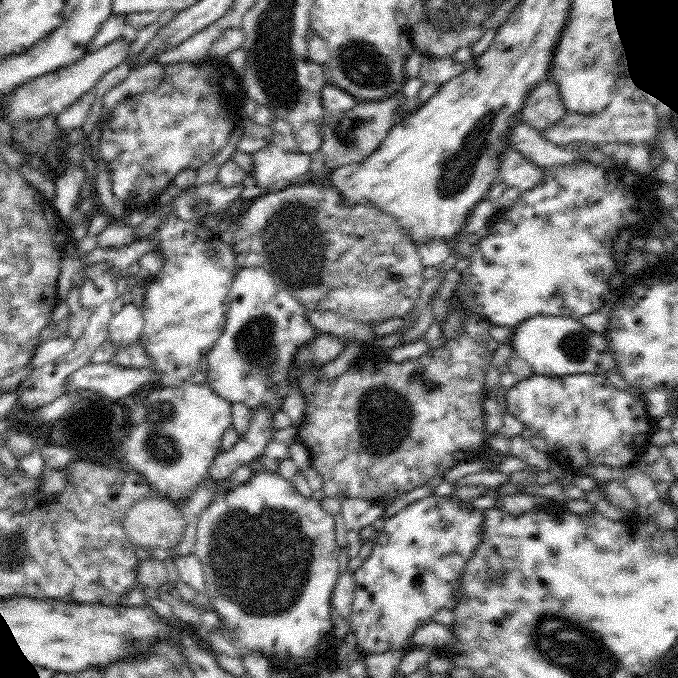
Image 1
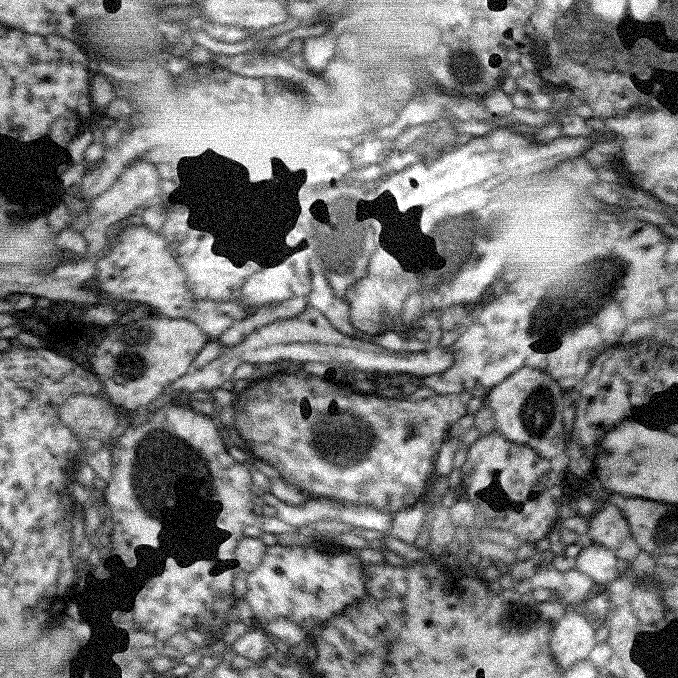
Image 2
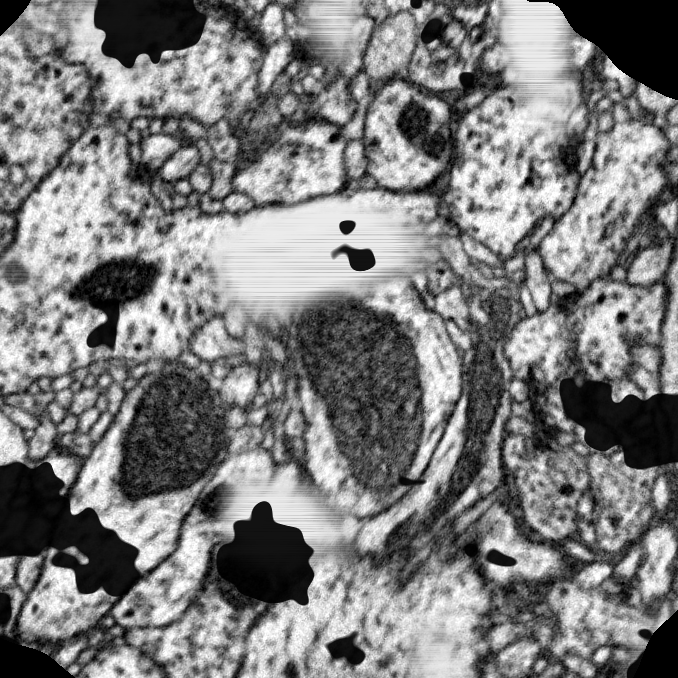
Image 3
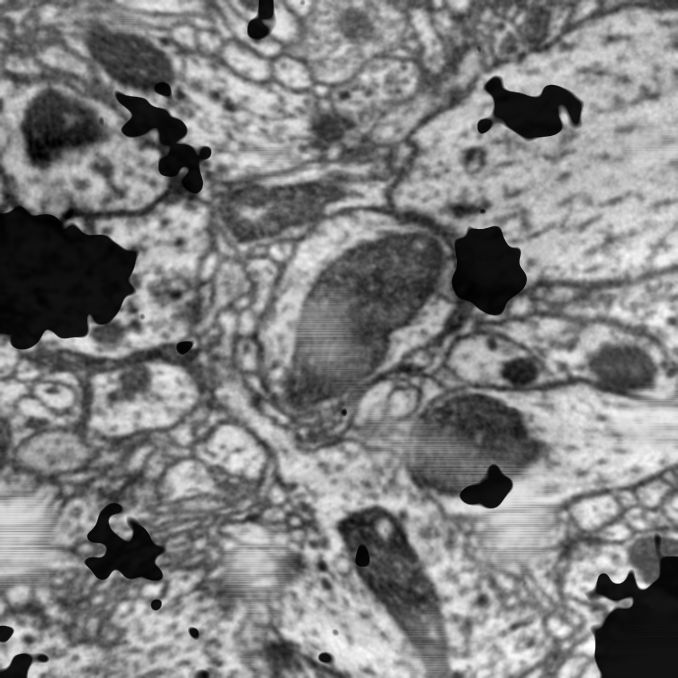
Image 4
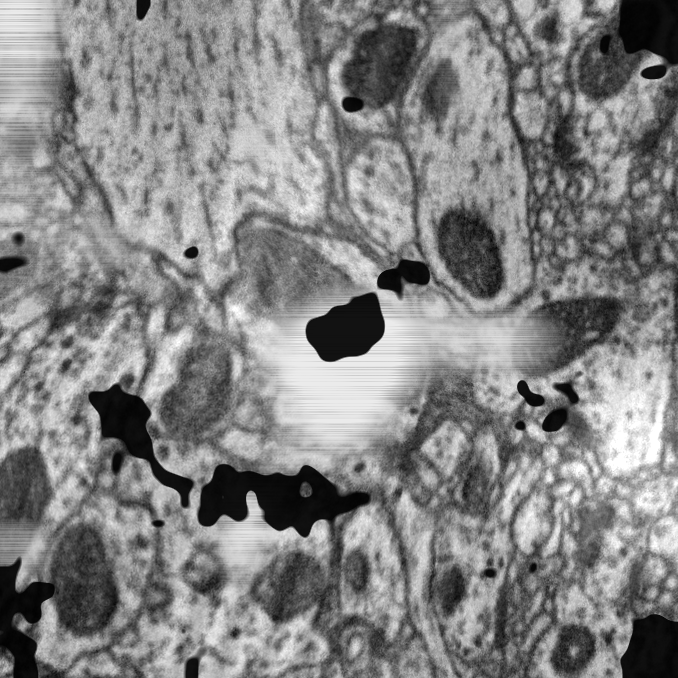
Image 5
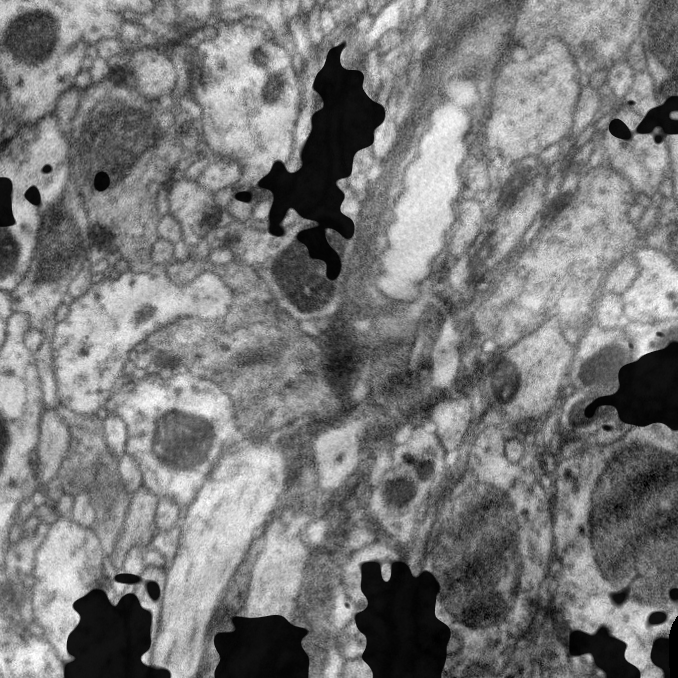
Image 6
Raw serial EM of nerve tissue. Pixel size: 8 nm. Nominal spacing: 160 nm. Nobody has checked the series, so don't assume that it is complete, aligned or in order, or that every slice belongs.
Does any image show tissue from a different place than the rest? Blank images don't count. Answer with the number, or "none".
6

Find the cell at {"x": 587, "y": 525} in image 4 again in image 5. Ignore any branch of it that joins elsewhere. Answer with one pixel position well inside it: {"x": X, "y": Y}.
{"x": 530, "y": 111}

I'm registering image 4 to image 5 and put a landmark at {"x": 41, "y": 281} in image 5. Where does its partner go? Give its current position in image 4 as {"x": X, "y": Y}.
{"x": 351, "y": 58}

